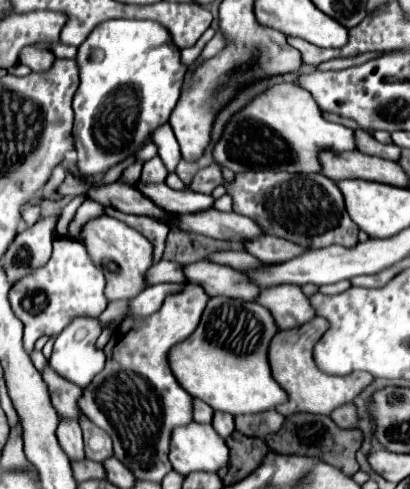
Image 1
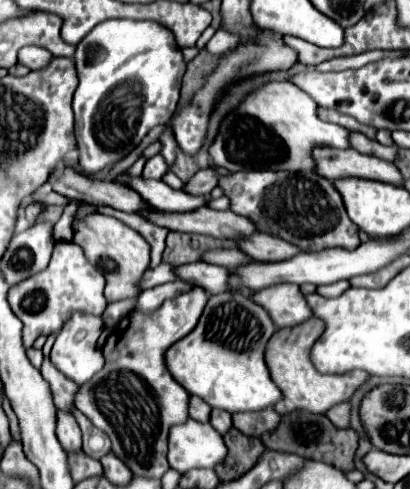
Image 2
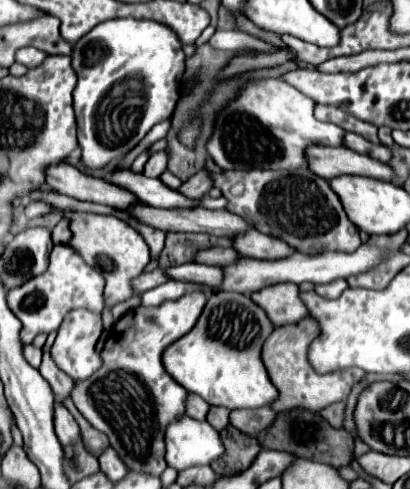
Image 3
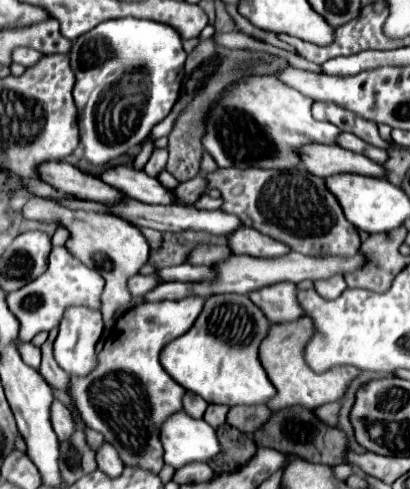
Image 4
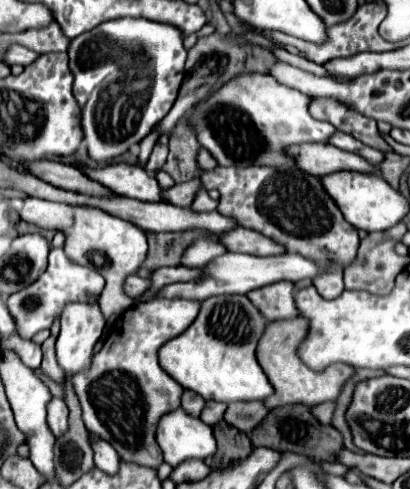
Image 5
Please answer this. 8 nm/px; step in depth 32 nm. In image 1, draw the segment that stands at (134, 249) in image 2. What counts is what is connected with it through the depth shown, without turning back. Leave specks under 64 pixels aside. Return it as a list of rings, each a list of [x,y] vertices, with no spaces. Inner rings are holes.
[[[100,216],[100,218],[90,220],[82,228],[78,240],[88,248],[92,262],[98,268],[102,268],[106,276],[106,298],[108,300],[128,300],[140,294],[148,286],[146,272],[154,262],[154,246],[138,230],[126,226],[124,222],[116,218]]]

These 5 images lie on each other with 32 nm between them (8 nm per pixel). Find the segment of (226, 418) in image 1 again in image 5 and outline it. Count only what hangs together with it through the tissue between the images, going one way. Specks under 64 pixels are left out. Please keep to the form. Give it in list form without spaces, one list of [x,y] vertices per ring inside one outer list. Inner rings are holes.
[[[206,402],[206,408],[202,410],[202,420],[210,426],[216,426],[218,422],[224,420],[224,412],[226,412],[226,404],[220,402]]]

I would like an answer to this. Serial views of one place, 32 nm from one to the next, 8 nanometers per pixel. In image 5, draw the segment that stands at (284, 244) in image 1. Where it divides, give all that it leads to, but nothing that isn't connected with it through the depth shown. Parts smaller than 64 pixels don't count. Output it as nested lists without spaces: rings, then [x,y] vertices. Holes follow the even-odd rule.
[[[234,228],[232,232],[226,232],[222,236],[222,244],[230,252],[242,252],[242,254],[252,254],[252,256],[278,256],[284,254],[286,248],[272,238],[250,230],[250,228]]]

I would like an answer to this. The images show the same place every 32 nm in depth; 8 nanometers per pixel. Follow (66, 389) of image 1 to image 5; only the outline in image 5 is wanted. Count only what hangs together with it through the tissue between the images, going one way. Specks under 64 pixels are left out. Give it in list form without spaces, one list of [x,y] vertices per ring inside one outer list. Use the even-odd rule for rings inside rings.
[[[50,336],[44,344],[42,344],[42,352],[44,352],[44,358],[42,358],[42,372],[50,378],[50,380],[54,380],[58,386],[64,386],[64,382],[66,382],[66,378],[68,378],[68,374],[58,366],[58,362],[56,362],[56,354],[54,354],[54,342],[56,342],[56,338],[54,336]]]

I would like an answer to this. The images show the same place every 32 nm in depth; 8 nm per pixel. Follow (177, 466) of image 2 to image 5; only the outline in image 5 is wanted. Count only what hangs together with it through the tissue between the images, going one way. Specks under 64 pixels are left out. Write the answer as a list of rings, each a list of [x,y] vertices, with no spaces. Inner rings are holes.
[[[182,408],[160,420],[156,440],[164,452],[164,462],[170,466],[178,466],[192,458],[206,460],[208,456],[214,456],[218,448],[212,426],[186,414]]]

